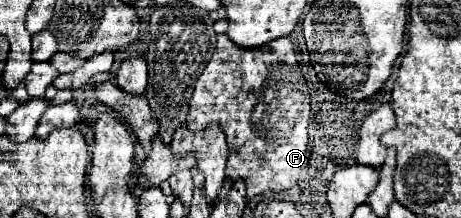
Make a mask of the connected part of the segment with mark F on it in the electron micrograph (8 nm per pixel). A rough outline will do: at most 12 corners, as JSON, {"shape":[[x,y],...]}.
{"shape":[[217,35],[187,127],[227,133],[225,175],[325,193],[355,163],[345,117],[303,111],[289,37]]}

